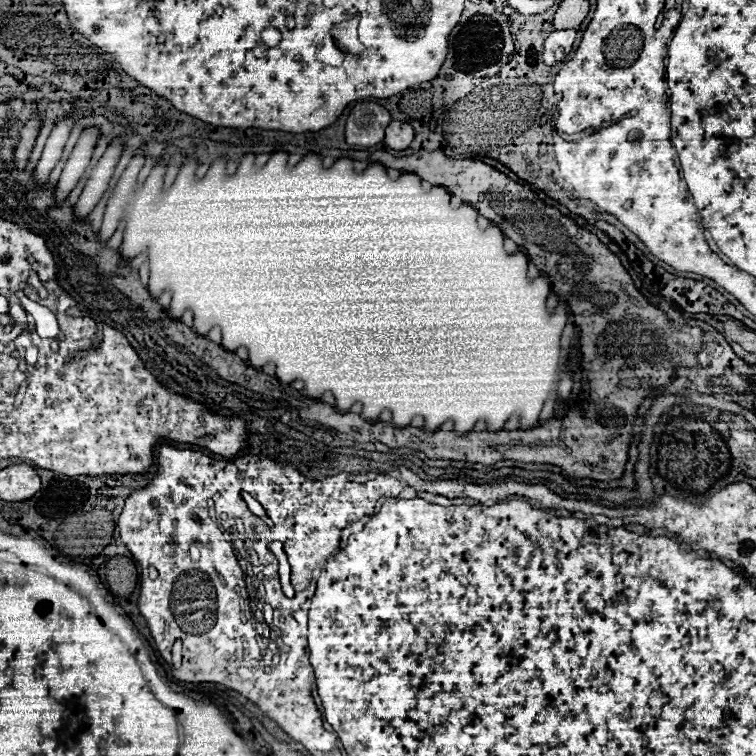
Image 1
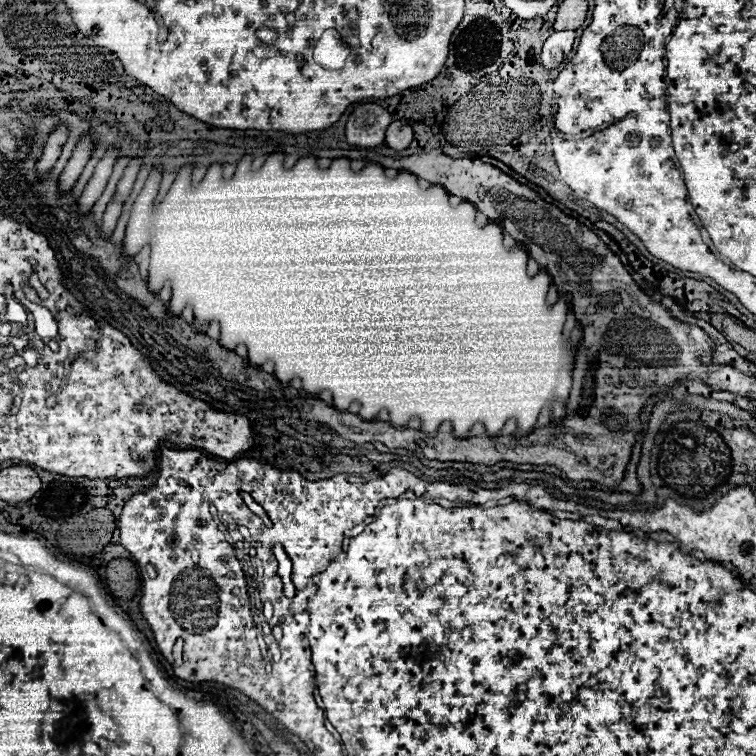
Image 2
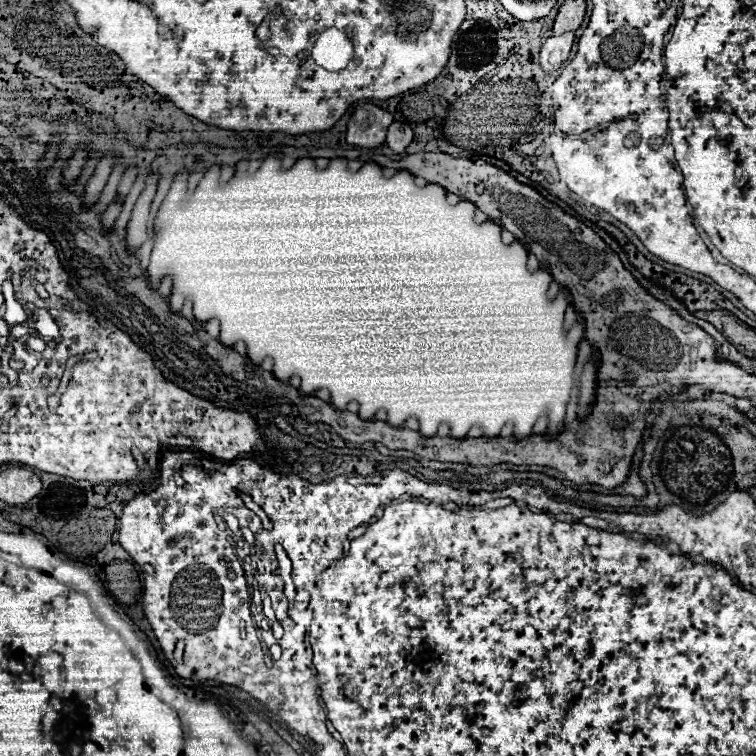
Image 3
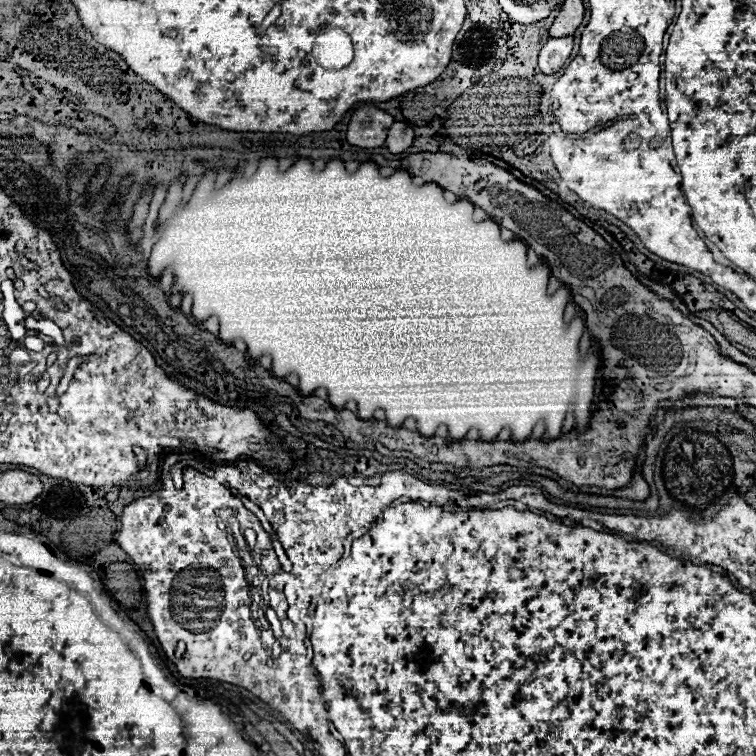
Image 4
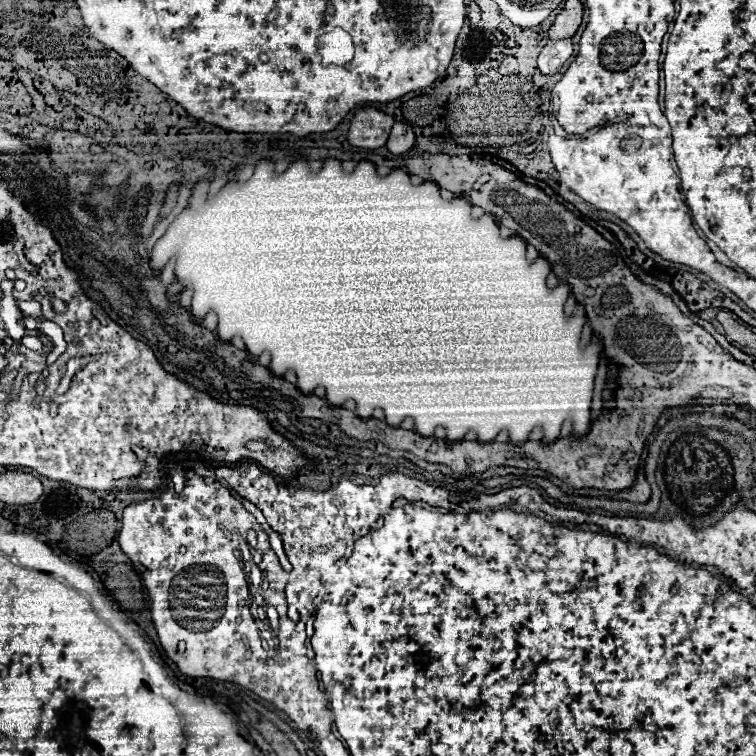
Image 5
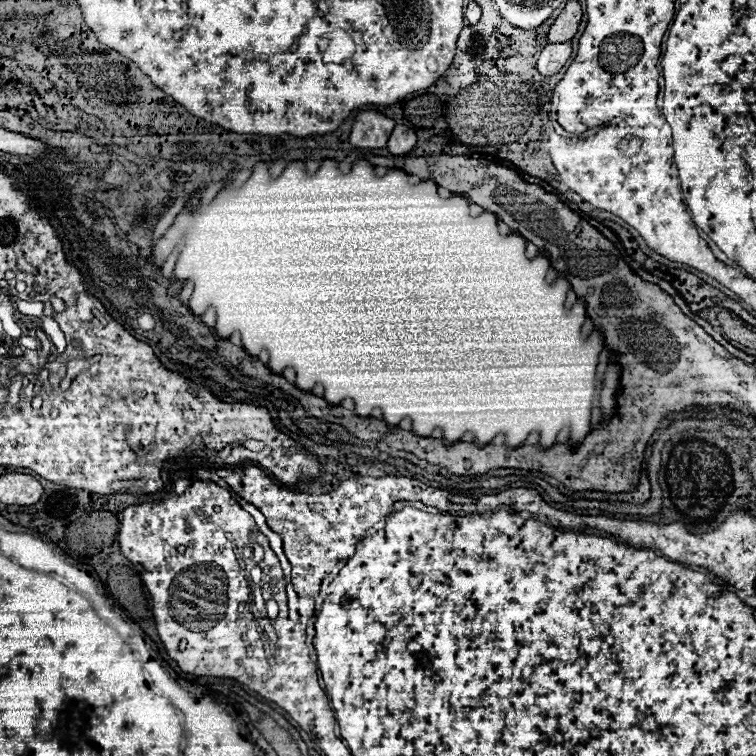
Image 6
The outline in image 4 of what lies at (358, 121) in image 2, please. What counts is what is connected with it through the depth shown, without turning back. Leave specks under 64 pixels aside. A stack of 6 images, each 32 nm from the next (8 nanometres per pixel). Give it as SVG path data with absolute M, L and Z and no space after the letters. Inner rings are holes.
M360 106L354 110L348 126L348 142L360 148L380 148L386 142L388 128L394 124L394 118L384 110L374 106Z

